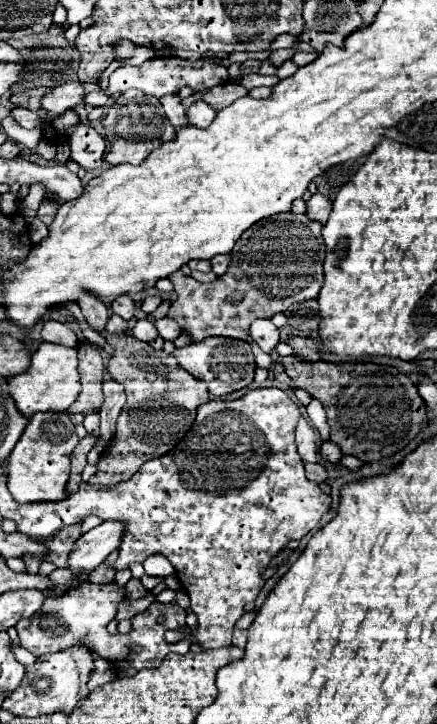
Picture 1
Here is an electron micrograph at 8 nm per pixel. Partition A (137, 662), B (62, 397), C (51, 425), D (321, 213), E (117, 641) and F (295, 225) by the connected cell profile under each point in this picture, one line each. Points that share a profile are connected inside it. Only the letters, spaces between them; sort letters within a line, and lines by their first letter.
A E
B
C
D
F

